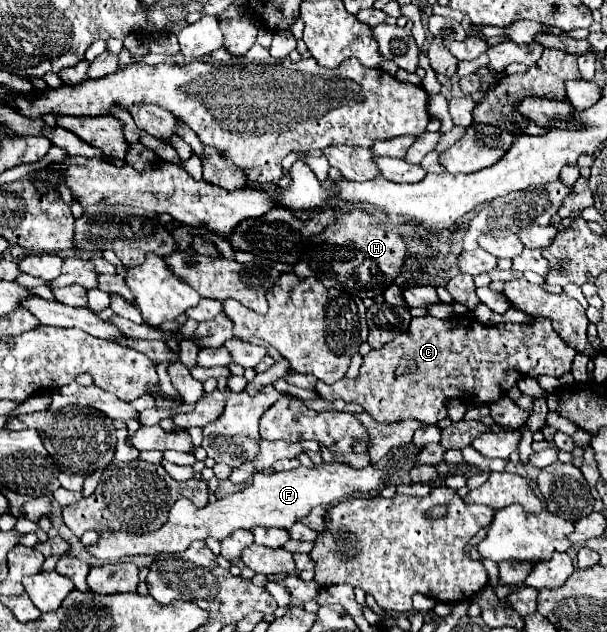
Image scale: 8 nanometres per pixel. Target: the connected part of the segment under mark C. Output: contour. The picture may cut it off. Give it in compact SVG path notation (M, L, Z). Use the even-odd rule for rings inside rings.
M456 314L446 320L438 320L432 316L420 316L412 318L410 328L402 334L398 334L392 342L378 350L370 350L364 356L364 364L360 368L360 376L356 380L342 378L334 384L324 384L322 380L316 382L316 392L322 400L344 400L344 402L356 402L366 408L366 412L382 424L390 424L396 420L420 420L424 424L438 424L446 418L446 400L450 398L462 398L466 404L492 404L516 382L524 376L538 378L542 374L560 378L564 372L570 372L572 360L576 356L576 350L554 334L554 328L546 318L536 318L534 326L524 324L498 324L498 326L484 326L480 324L472 314Z

